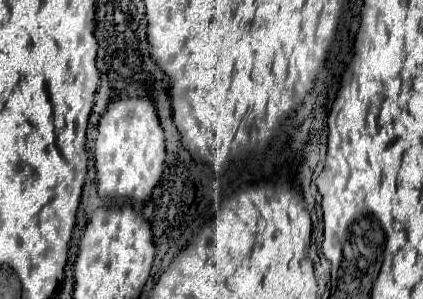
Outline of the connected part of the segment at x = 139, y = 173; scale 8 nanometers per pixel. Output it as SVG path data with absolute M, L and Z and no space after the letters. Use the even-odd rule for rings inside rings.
M116 99L108 105L98 123L96 143L96 185L104 197L136 197L146 201L162 177L166 145L158 123L156 107L150 99Z

